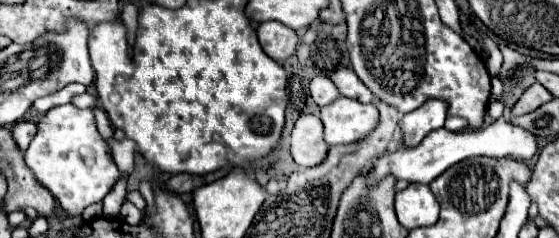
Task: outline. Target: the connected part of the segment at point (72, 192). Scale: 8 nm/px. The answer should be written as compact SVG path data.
M74 105L54 107L40 117L38 133L26 149L24 161L36 181L58 199L62 207L60 219L81 217L88 205L106 197L120 177L120 171L108 155L108 147L96 129L92 111L78 109Z

